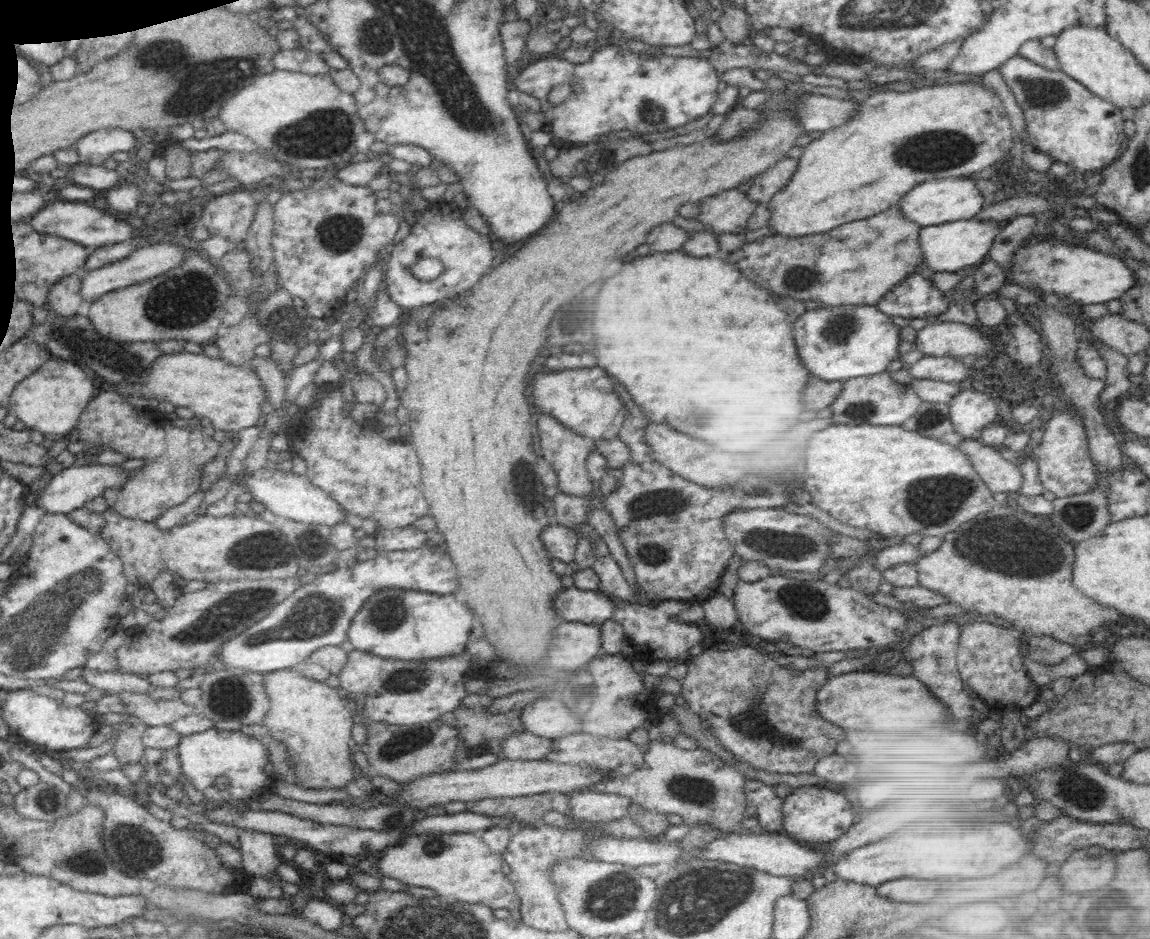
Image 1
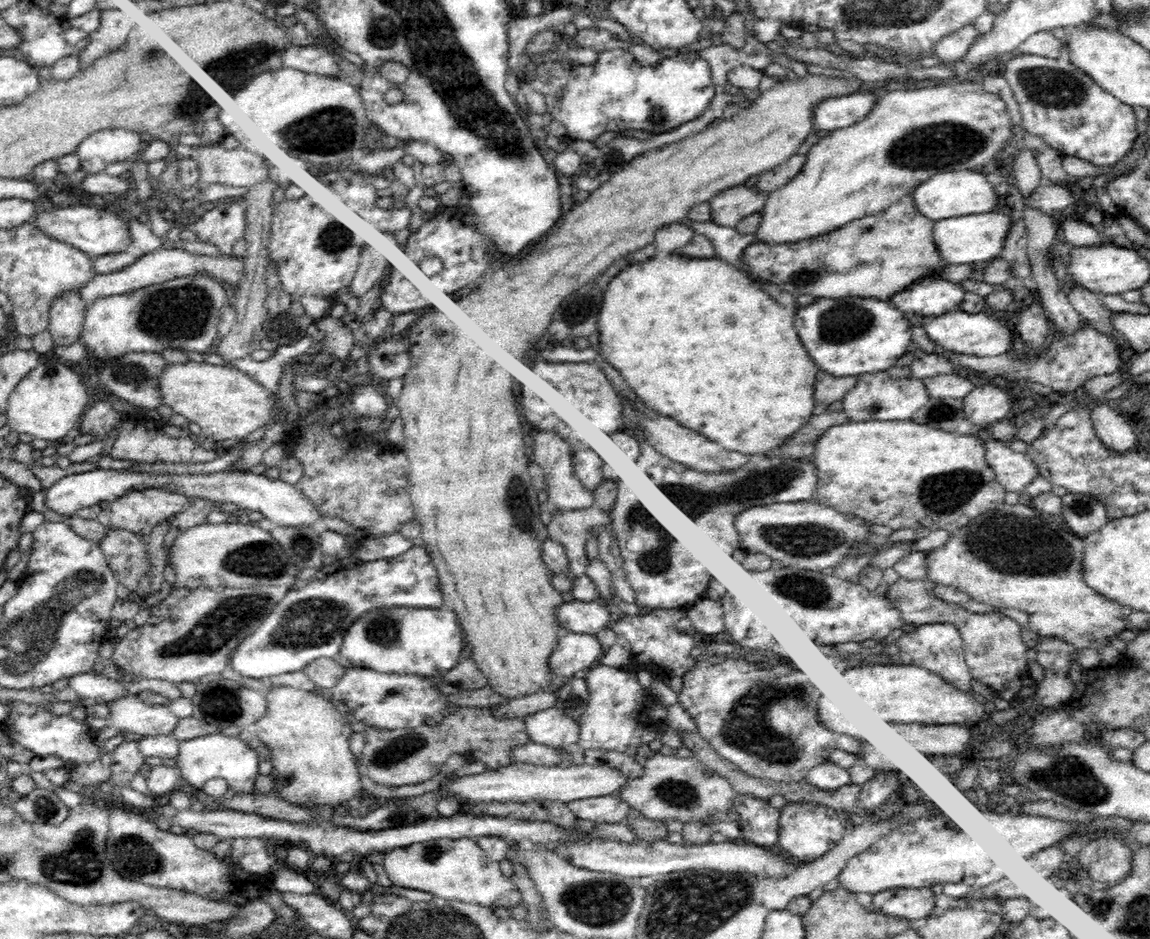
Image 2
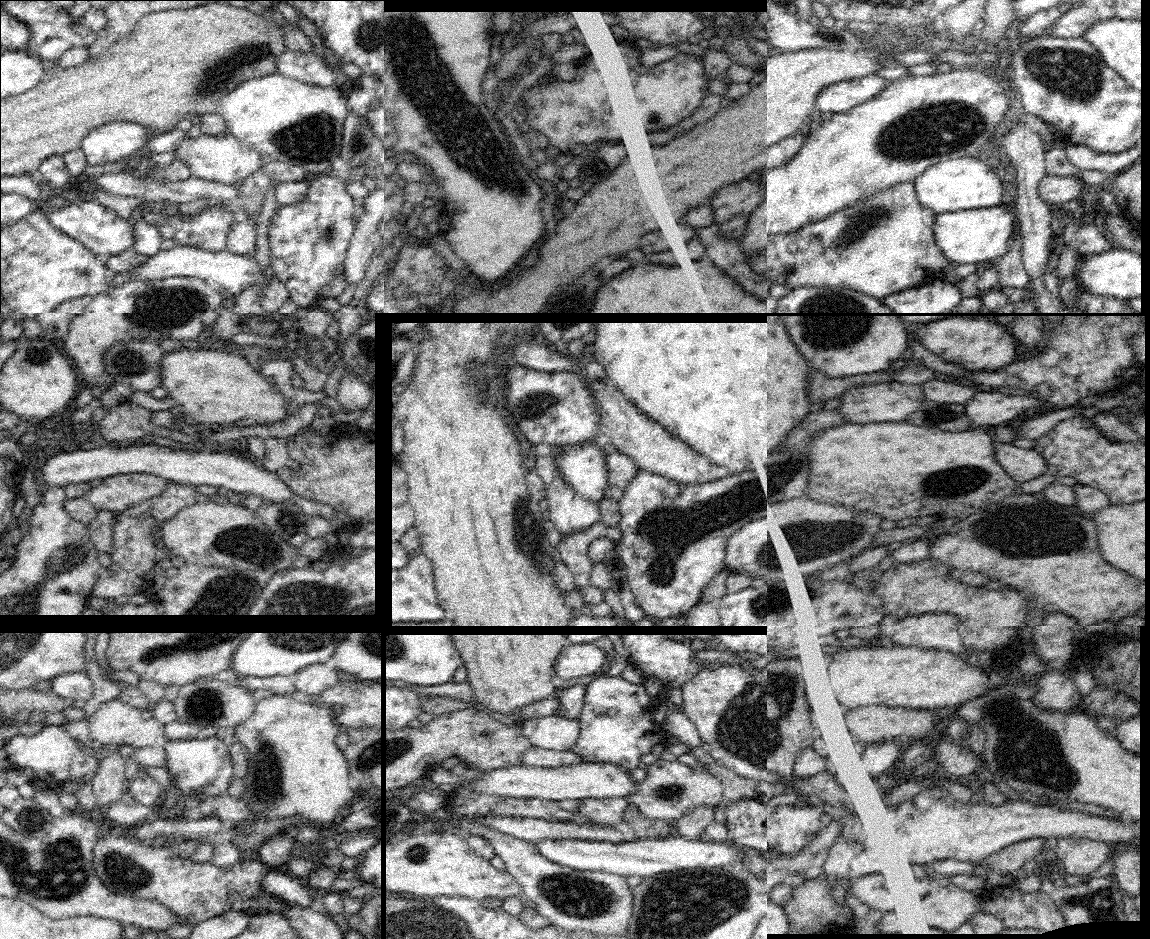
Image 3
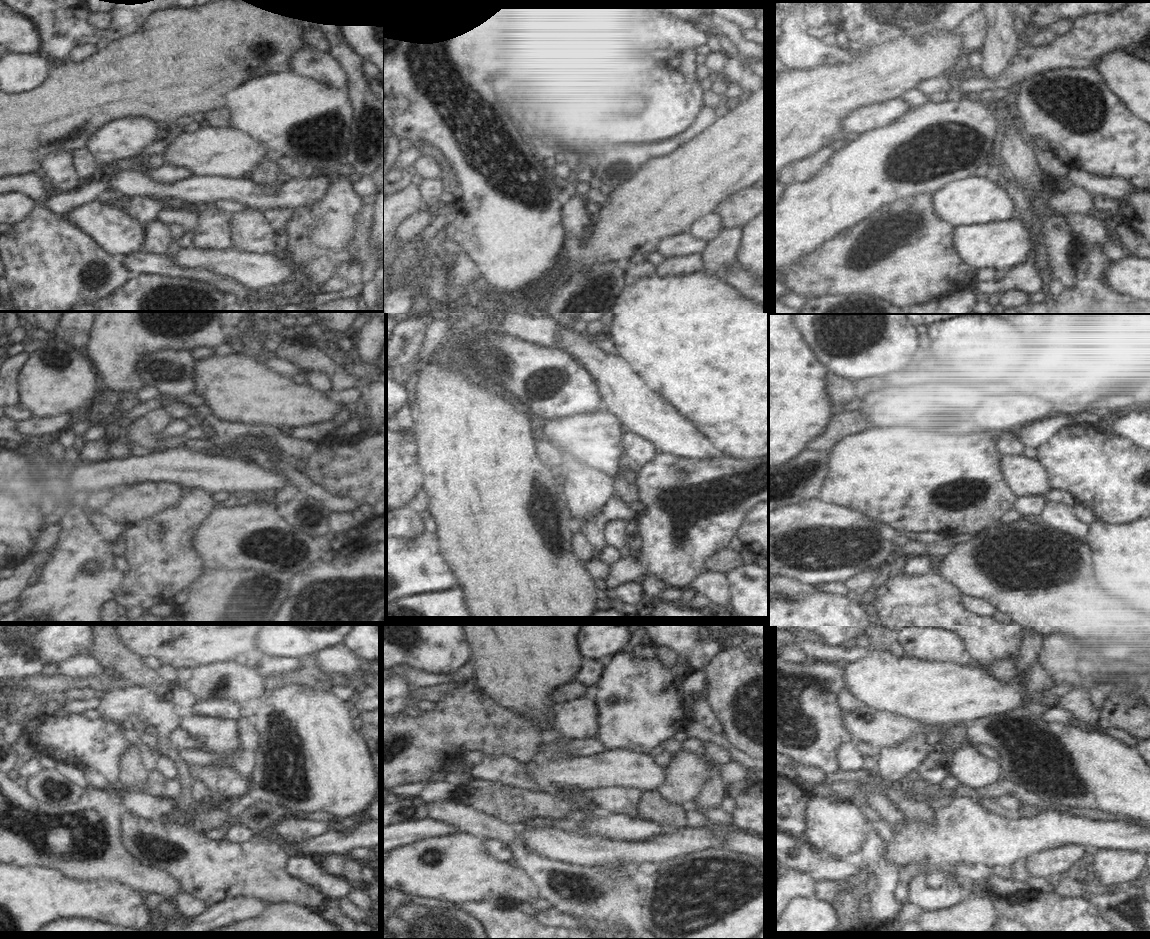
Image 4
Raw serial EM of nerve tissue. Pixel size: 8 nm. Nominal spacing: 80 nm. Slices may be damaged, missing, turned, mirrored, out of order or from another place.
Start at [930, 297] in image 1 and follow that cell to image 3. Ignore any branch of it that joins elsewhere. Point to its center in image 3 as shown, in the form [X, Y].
[937, 299]

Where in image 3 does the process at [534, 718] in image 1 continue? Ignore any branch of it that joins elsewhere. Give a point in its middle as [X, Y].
[557, 732]

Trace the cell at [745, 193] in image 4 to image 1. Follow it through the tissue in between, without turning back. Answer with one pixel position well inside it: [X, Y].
[727, 212]

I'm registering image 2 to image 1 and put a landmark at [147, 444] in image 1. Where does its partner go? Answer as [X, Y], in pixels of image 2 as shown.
[140, 451]

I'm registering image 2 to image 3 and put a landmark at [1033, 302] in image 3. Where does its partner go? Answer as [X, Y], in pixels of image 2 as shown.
[1041, 295]

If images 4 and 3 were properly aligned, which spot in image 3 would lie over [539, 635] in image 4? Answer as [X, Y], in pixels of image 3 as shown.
[528, 657]

